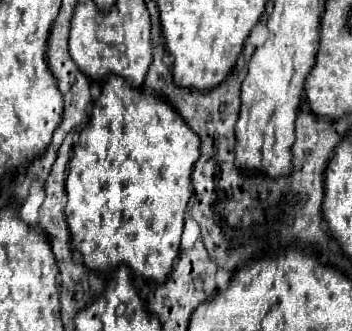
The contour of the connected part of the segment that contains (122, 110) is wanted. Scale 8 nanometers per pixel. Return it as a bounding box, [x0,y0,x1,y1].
[65,74,199,282]

